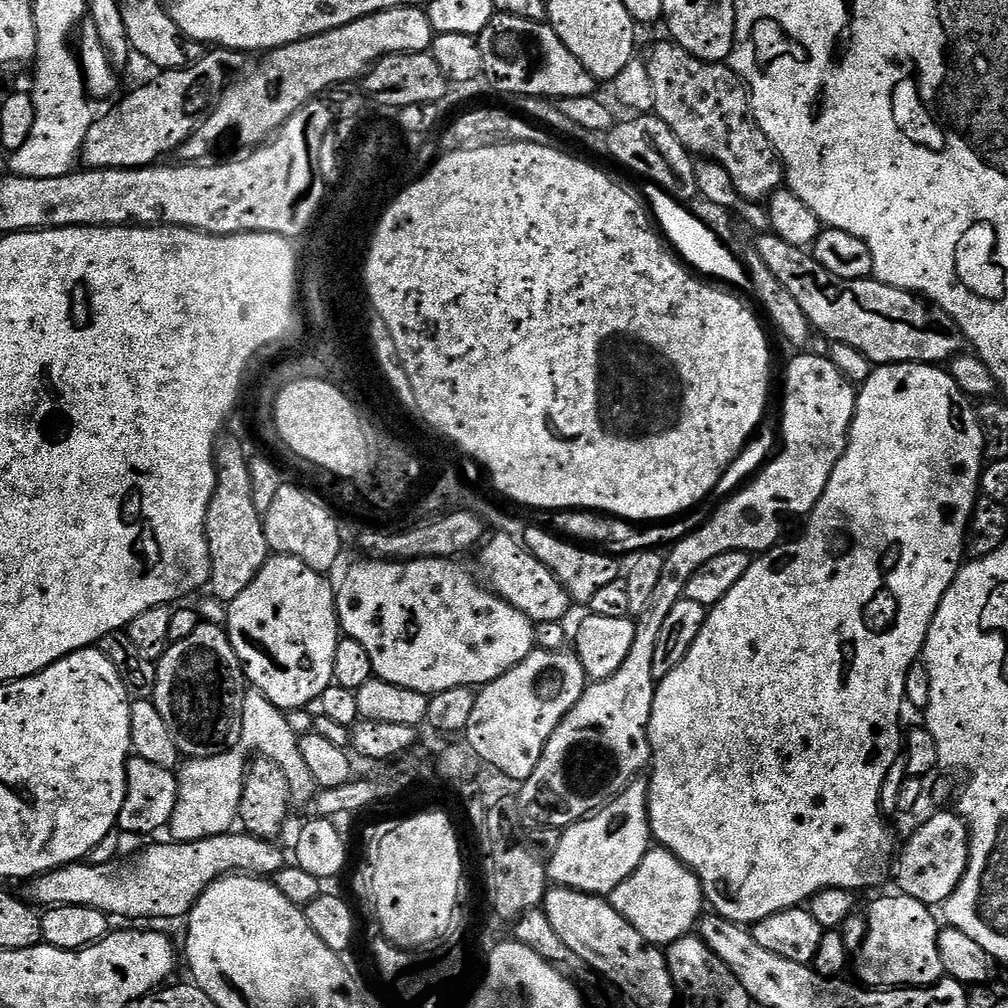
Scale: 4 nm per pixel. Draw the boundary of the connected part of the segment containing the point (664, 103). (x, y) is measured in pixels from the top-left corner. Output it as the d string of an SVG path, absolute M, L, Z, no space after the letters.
M675 42L667 43L658 45L646 58L648 73L654 86L655 115L662 122L666 122L670 130L674 130L678 142L682 142L682 146L686 146L689 152L705 161L721 164L729 172L741 200L767 201L768 197L785 187L784 164L774 150L770 138L762 134L762 126L758 126L754 118L748 85L740 79L735 67L724 62L711 64L709 60L699 60Z

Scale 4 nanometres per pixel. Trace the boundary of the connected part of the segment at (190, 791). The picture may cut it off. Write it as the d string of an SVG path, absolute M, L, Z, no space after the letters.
M254 687L244 693L244 738L238 747L210 758L188 758L178 768L178 802L174 806L170 832L177 841L201 840L214 834L233 831L240 815L244 778L250 758L260 757L278 762L290 778L292 799L297 805L307 805L318 789L306 758L302 758L300 737L290 730L287 715Z

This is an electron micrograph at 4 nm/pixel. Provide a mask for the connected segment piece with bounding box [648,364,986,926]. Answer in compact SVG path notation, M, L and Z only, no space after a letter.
M881 364L873 367L866 382L859 385L856 397L856 416L852 420L852 429L848 431L848 449L842 454L838 466L834 466L834 474L830 474L830 482L826 482L826 490L822 498L812 507L808 525L804 528L804 533L797 538L793 544L787 542L779 546L768 549L767 552L757 555L752 561L750 570L718 602L715 608L711 609L702 626L702 634L690 646L690 654L666 674L656 685L654 702L650 710L650 722L648 723L648 741L652 743L652 762L650 765L652 776L650 775L650 792L653 797L660 799L660 820L652 820L652 834L655 843L661 848L669 848L683 864L692 869L692 872L700 880L700 885L704 887L704 899L710 905L711 911L718 916L725 916L736 924L751 926L758 923L762 918L770 918L770 914L778 914L787 908L799 908L805 902L811 901L814 894L818 894L827 888L846 888L857 890L856 888L876 888L884 879L889 879L894 868L894 848L892 852L892 832L880 821L882 809L880 807L880 795L882 794L882 782L886 774L890 774L890 766L894 766L895 759L902 754L902 728L900 732L900 711L906 708L904 691L906 690L906 674L910 666L914 666L920 659L924 650L924 643L928 637L930 626L934 622L934 614L938 614L938 606L950 590L954 578L960 573L962 561L966 556L966 541L968 539L968 524L972 520L972 511L976 508L976 498L980 492L980 474L984 470L986 457L984 454L984 431L980 425L980 419L976 413L977 405L966 395L954 382L954 378L943 367L931 364Z

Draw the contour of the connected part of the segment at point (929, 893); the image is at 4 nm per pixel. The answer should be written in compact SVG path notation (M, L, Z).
M936 812L908 841L904 844L904 849L899 849L898 863L894 868L894 880L896 876L896 884L901 893L910 898L914 898L918 902L929 906L942 906L954 894L954 890L958 886L958 882L962 882L962 878L968 869L968 859L970 858L970 846L968 838L970 829L964 822L963 816L952 812Z

